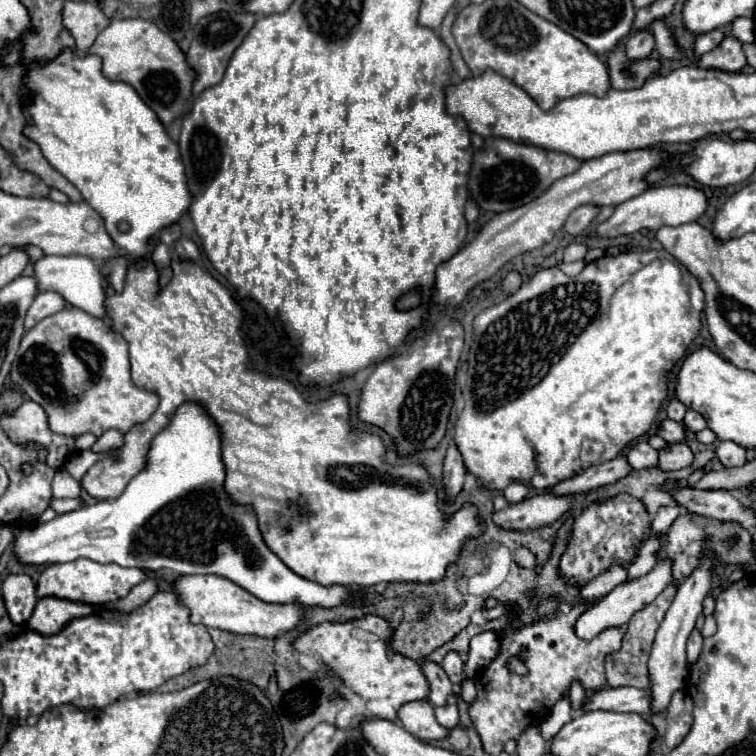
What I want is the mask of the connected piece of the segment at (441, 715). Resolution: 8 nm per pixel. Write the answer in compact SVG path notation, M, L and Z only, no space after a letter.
M451 697L451 701L447 701L445 707L435 707L435 717L437 721L447 727L453 729L459 725L459 711L457 711L457 697Z

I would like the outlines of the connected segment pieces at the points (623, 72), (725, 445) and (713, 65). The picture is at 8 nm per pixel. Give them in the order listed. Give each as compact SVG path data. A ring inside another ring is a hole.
M623 47L613 49L609 55L611 87L615 87L615 89L635 89L657 73L659 73L659 61L655 61L655 59L627 61Z
M721 441L717 447L717 457L723 467L741 467L745 465L745 449L735 445L733 441Z
M727 35L717 49L713 49L711 53L705 53L699 59L699 67L703 69L719 69L719 71L729 71L729 73L741 71L745 65L747 65L747 59L745 59L743 47L731 35Z

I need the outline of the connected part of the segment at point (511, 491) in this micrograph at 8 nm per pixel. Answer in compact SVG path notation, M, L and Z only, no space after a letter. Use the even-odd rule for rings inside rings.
M511 483L511 485L505 487L505 491L503 491L503 495L507 497L507 501L511 501L511 503L523 501L527 493L529 493L529 487L523 485L523 483Z

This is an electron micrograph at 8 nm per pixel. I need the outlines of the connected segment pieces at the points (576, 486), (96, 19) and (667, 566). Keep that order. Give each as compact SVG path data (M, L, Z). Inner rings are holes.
M617 457L611 459L607 463L601 465L593 465L589 469L585 469L579 477L571 477L567 481L561 481L559 485L555 485L551 491L553 493L571 493L571 495L581 495L581 493L589 493L593 489L599 489L603 485L609 483L617 483L619 479L627 477L633 469L629 467L627 457Z
M65 1L61 13L63 27L73 35L77 43L77 53L85 53L109 21L95 3L87 1Z
M659 559L657 565L643 577L625 581L621 585L617 585L609 595L605 595L597 605L593 605L587 613L583 613L583 617L579 617L577 625L575 625L575 633L581 639L591 639L595 635L599 635L603 629L607 627L623 627L629 623L629 619L633 617L633 613L637 613L639 609L647 607L669 583L673 583L673 573L671 573L671 559Z

